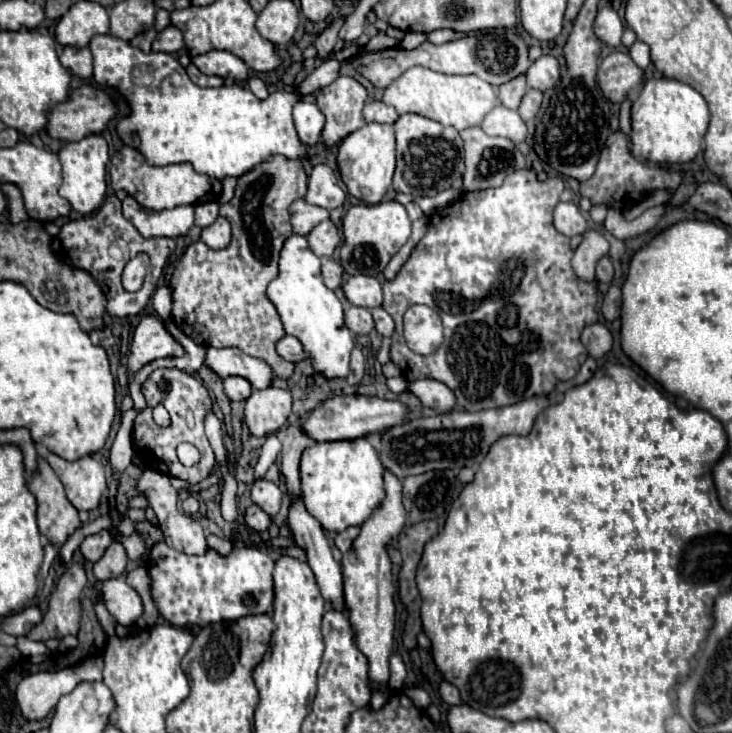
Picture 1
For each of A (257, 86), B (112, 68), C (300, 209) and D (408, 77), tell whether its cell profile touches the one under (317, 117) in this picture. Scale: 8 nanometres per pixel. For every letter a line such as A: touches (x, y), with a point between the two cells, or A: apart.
A: apart
B: touches (293, 122)
C: apart
D: apart

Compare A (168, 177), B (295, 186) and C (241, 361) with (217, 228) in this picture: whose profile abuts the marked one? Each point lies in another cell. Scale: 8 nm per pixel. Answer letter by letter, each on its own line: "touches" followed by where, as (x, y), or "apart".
A: apart
B: touches (230, 241)
C: apart

